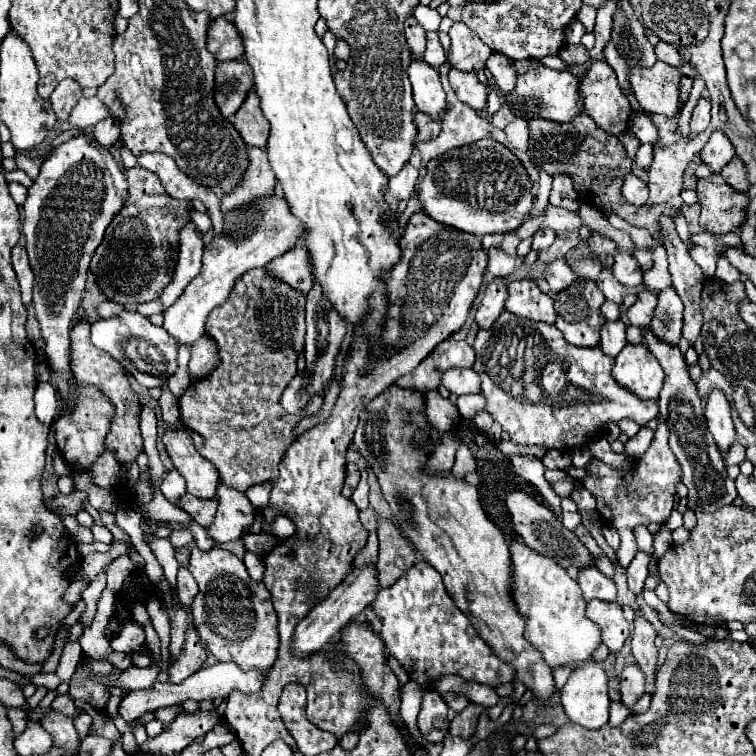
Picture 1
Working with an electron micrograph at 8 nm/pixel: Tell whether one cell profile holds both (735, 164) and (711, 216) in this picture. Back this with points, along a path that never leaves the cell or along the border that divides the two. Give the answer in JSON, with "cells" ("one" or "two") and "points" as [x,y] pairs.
{"cells":"two","points":[[720,174],[724,178],[725,184],[728,184],[730,187],[732,187],[732,189],[738,191],[738,193],[746,194]]}

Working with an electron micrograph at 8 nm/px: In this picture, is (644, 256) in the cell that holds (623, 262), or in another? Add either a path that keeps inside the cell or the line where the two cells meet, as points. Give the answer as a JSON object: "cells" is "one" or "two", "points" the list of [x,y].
{"cells":"two","points":[[632,254],[638,260],[640,267],[643,269],[643,272]]}

